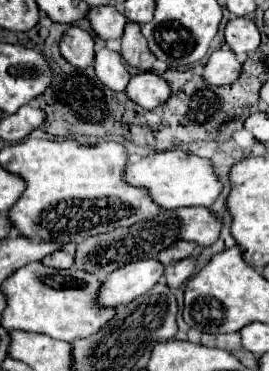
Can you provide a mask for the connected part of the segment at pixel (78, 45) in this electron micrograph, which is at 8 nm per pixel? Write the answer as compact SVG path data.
M70 26L60 40L60 52L62 58L72 66L86 68L94 62L94 38L90 32Z

